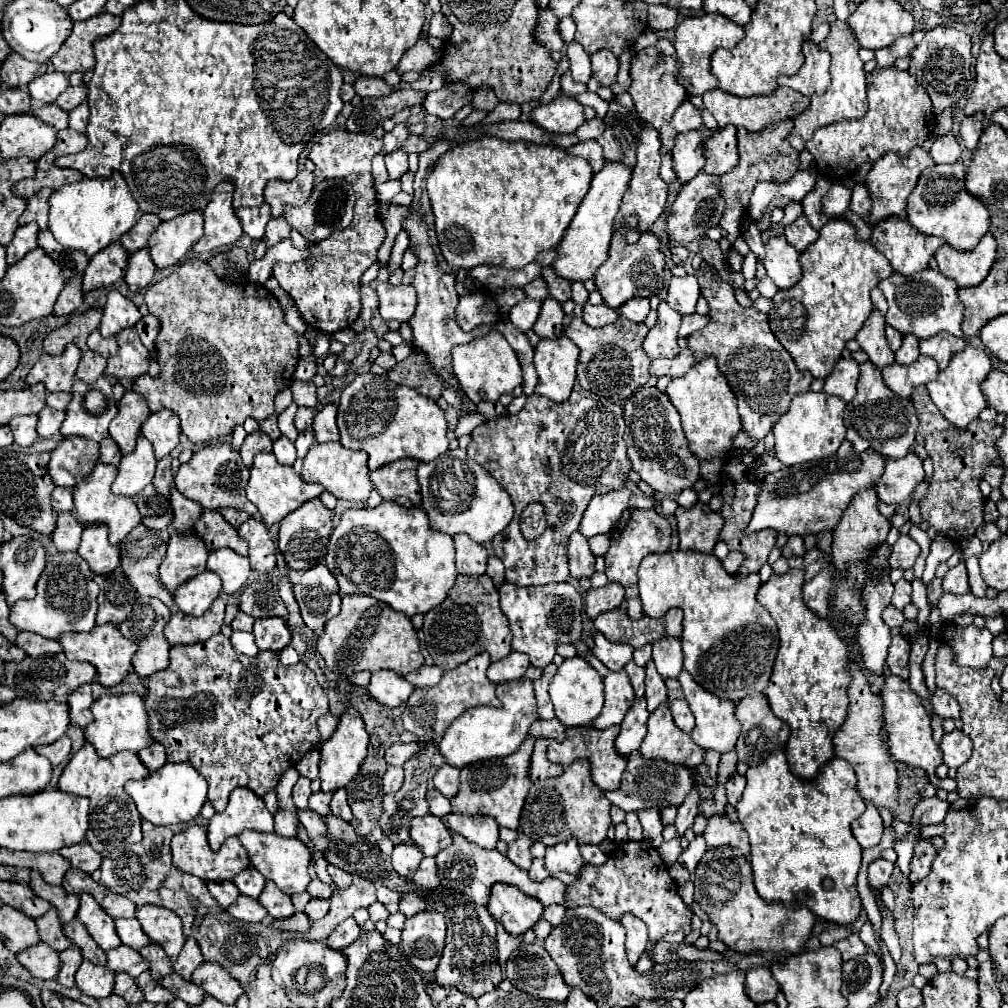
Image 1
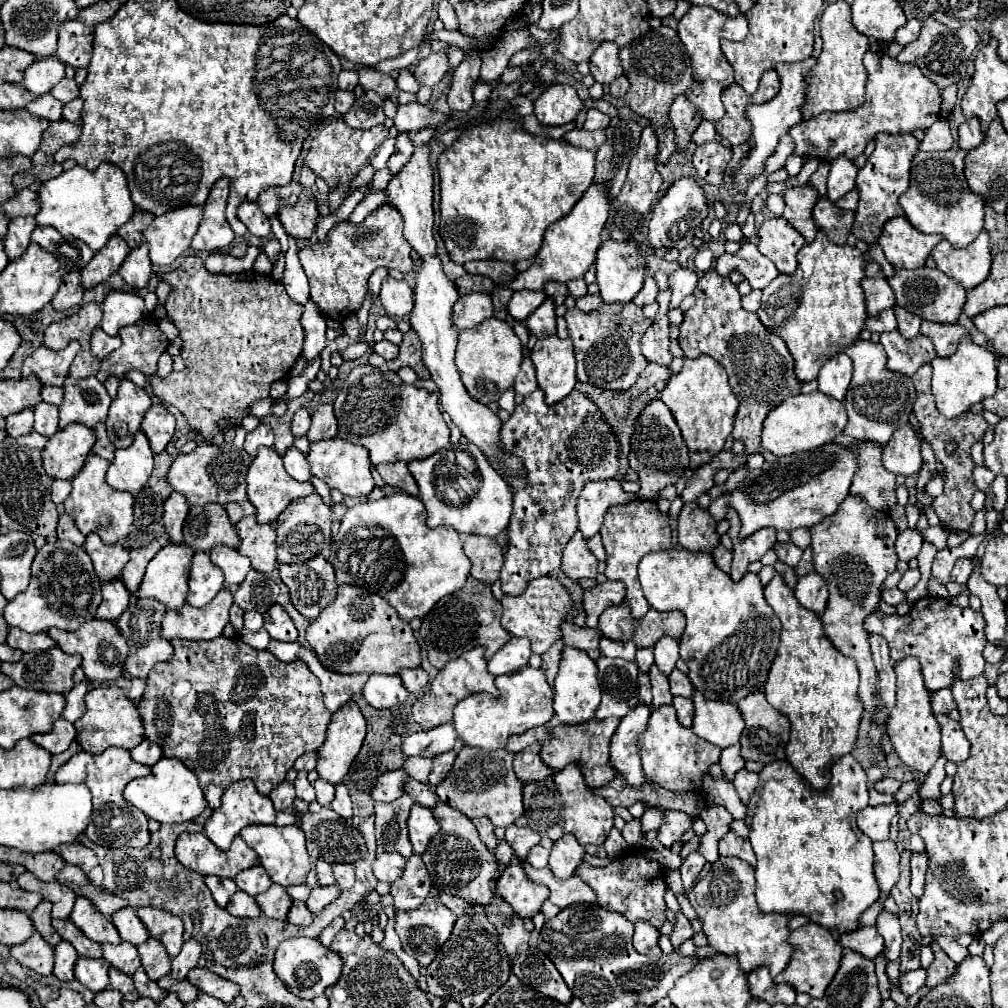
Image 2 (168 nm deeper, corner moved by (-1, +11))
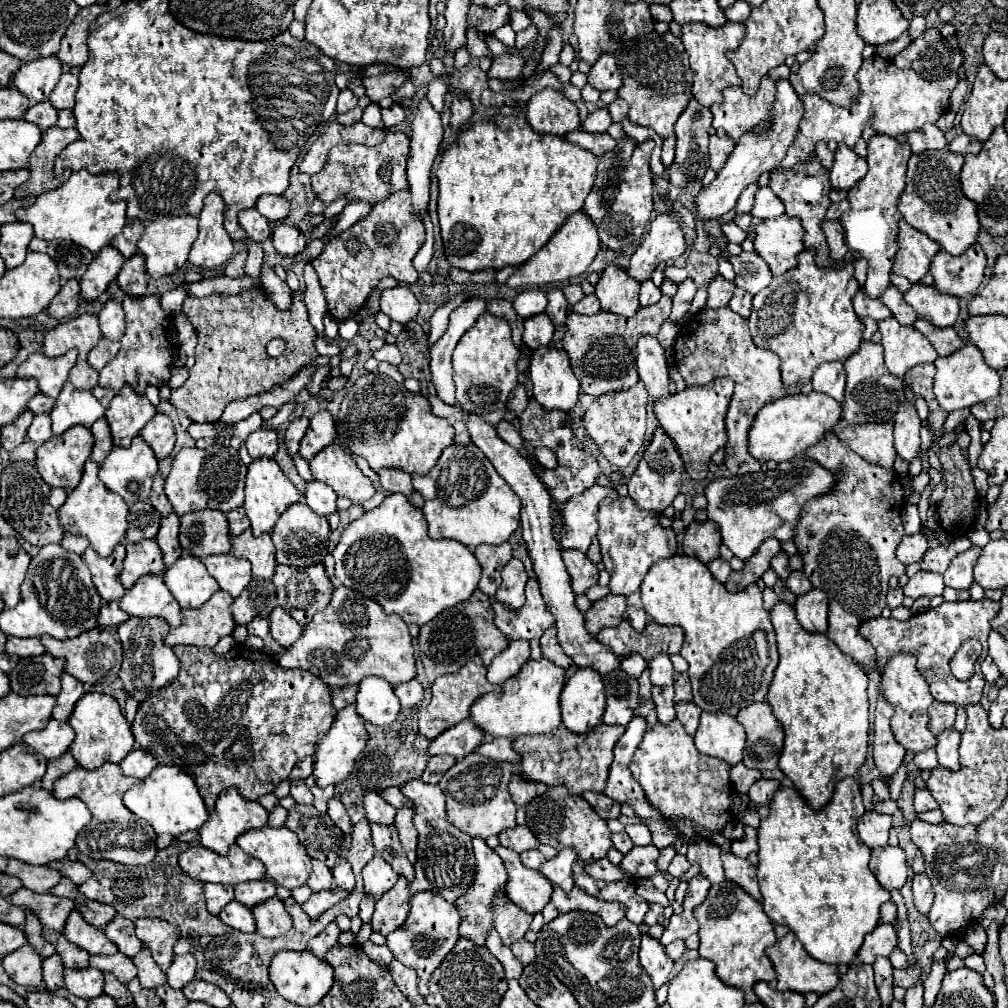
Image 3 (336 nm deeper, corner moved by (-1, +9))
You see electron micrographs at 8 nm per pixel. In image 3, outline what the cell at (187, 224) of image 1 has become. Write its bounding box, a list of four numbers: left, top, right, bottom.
[138,217,198,279]

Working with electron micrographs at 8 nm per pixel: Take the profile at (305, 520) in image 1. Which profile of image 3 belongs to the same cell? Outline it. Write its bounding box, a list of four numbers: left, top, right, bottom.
[270,501,330,569]

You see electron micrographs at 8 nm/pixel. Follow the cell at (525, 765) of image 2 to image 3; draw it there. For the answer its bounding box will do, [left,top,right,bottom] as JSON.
[508,773,548,807]

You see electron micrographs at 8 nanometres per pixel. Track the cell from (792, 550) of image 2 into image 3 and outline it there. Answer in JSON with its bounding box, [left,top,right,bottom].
[772,551,792,581]

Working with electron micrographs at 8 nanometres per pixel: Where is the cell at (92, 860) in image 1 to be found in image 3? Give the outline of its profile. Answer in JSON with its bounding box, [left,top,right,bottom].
[48,859,92,887]

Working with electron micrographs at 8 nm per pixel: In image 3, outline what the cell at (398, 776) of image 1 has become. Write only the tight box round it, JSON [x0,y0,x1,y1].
[364,791,396,825]

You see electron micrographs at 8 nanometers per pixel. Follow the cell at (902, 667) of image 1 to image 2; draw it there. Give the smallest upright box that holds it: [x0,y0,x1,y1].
[864,595,988,691]

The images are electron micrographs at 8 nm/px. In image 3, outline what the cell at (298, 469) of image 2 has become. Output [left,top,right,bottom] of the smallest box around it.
[306,481,338,517]

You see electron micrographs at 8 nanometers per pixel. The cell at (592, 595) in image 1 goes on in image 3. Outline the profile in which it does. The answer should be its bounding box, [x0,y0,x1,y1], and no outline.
[586,595,626,637]

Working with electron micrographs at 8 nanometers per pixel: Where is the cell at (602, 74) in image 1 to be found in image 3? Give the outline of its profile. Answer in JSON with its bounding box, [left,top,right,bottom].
[588,53,622,91]

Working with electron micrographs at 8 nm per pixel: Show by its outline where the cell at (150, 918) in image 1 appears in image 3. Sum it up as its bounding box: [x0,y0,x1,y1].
[134,919,180,971]

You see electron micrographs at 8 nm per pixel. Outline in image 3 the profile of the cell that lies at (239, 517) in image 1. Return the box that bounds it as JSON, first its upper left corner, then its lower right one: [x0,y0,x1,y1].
[226,507,250,537]

